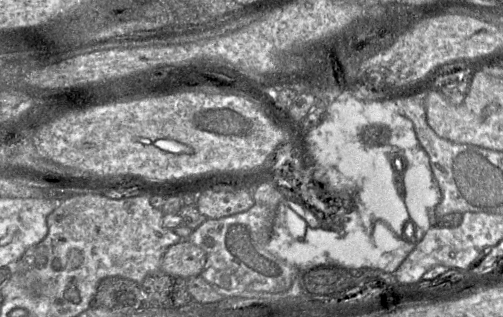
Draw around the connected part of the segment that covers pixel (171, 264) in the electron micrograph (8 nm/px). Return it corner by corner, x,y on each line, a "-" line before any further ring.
189,240
171,246
161,260
160,270
170,276
189,279
201,274
206,253

